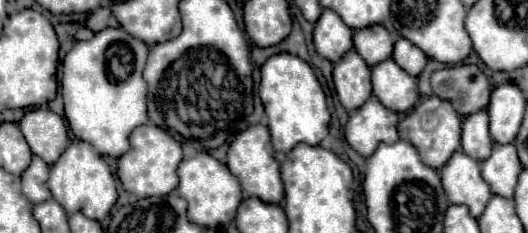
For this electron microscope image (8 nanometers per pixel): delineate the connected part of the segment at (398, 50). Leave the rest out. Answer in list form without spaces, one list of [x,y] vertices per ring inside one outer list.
[[[400,37],[396,43],[394,43],[394,53],[392,53],[392,59],[412,77],[418,77],[420,71],[424,69],[428,57],[414,45],[410,43],[408,39]]]

